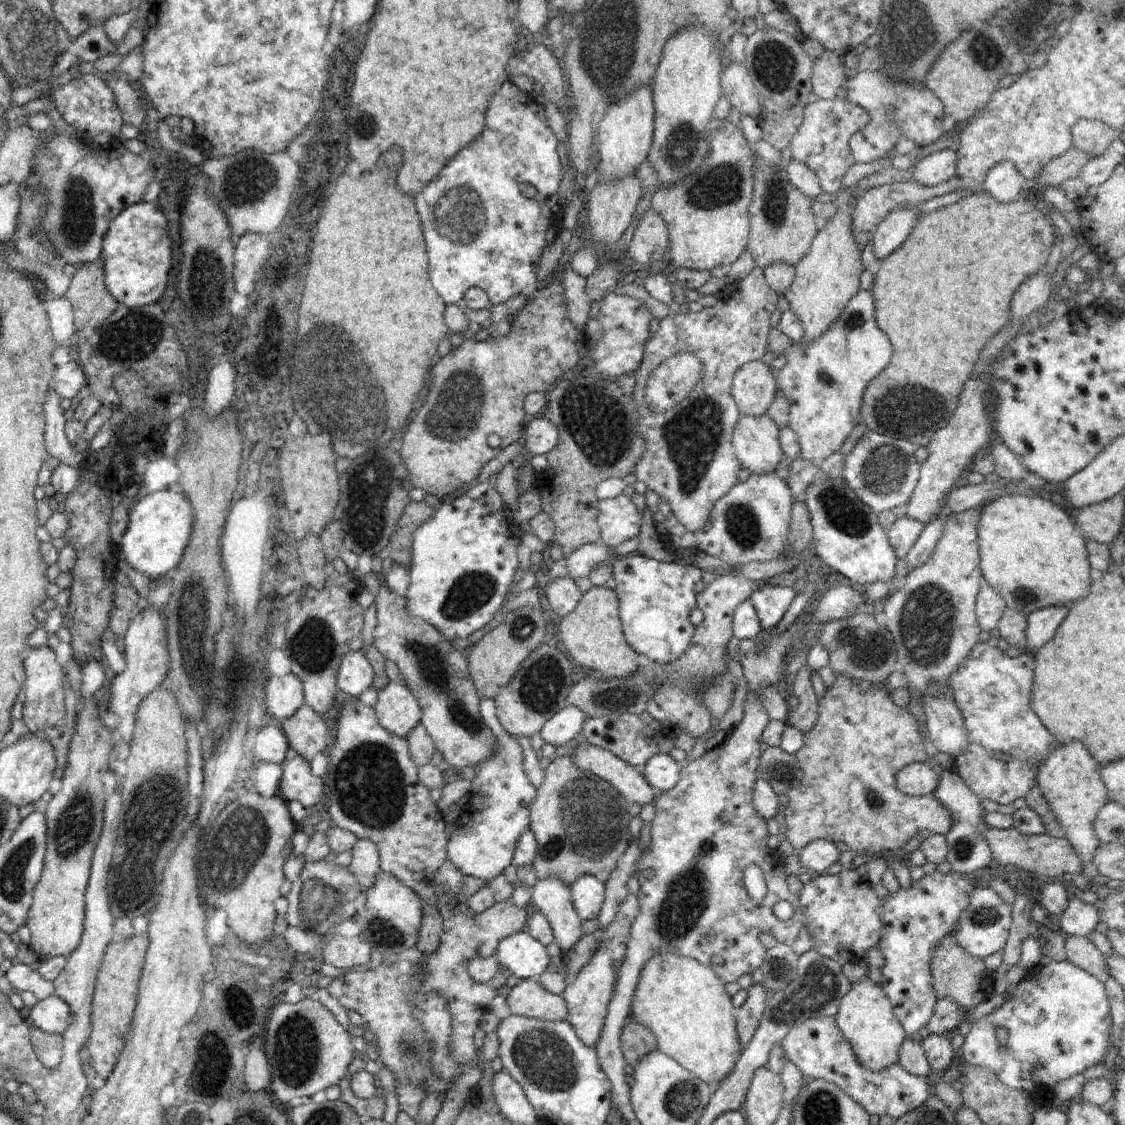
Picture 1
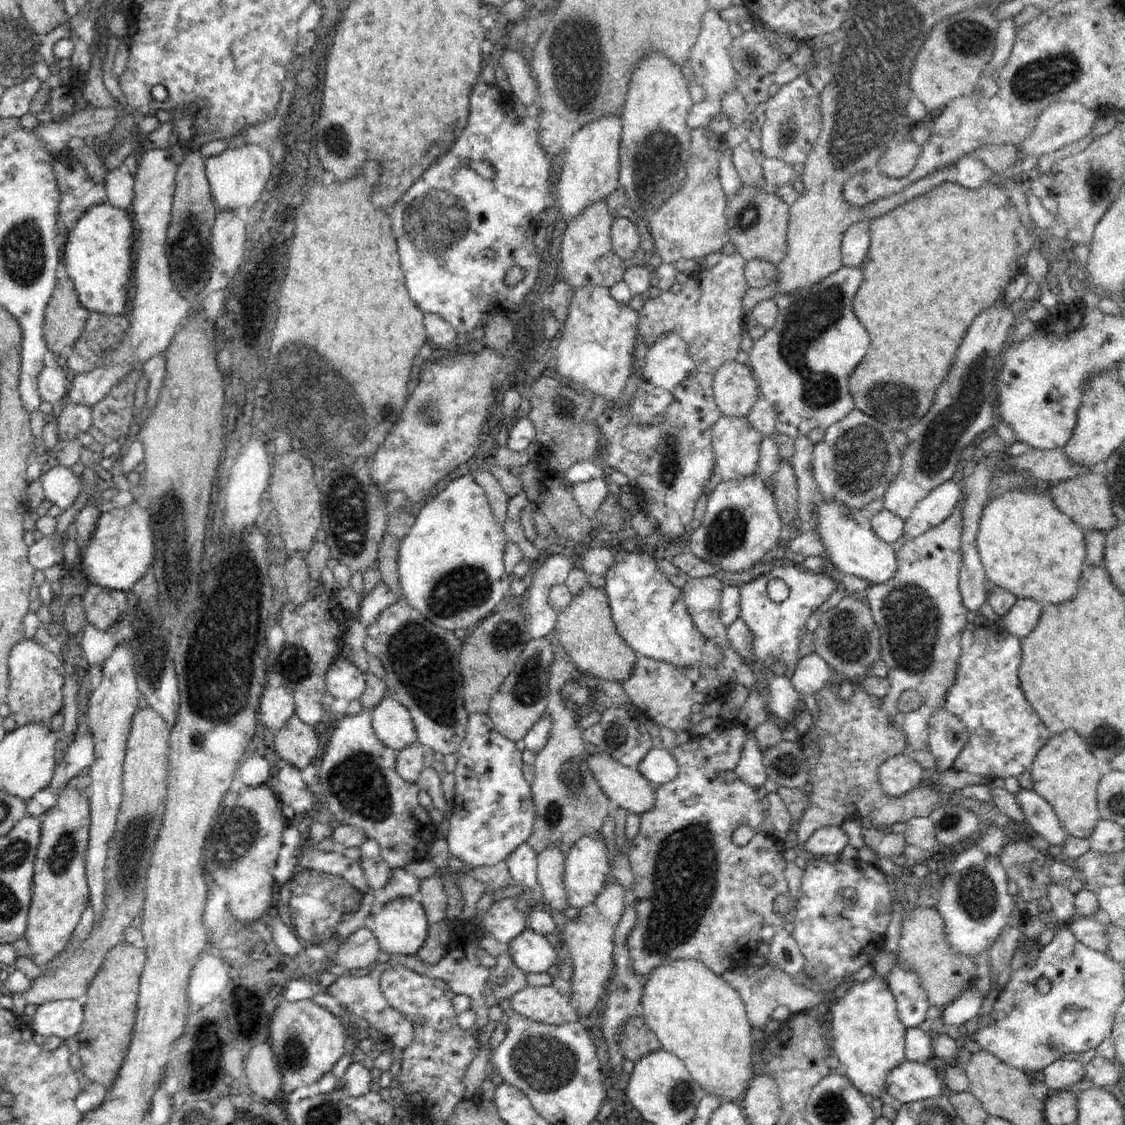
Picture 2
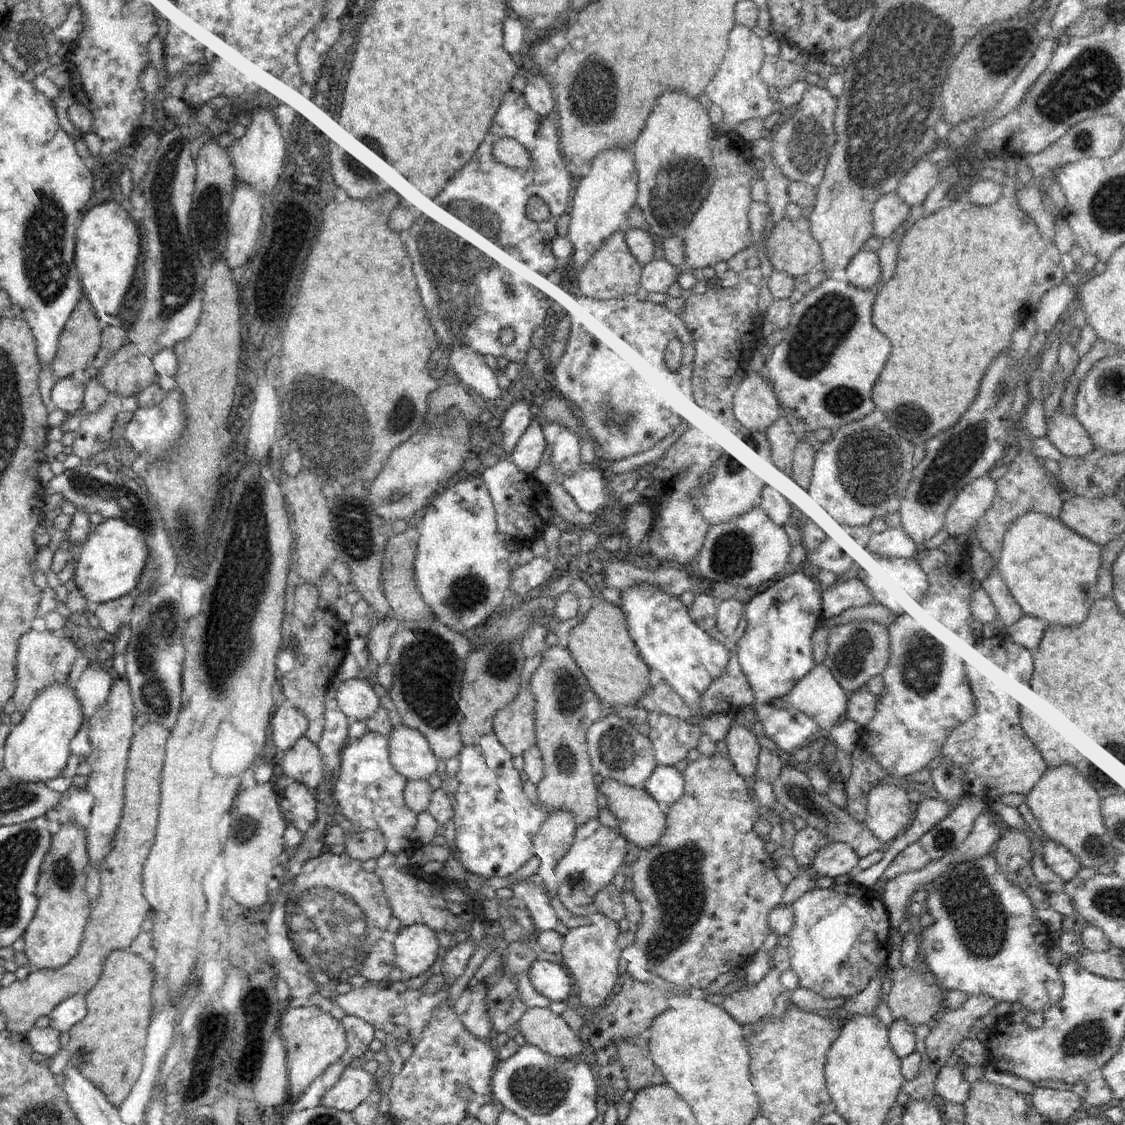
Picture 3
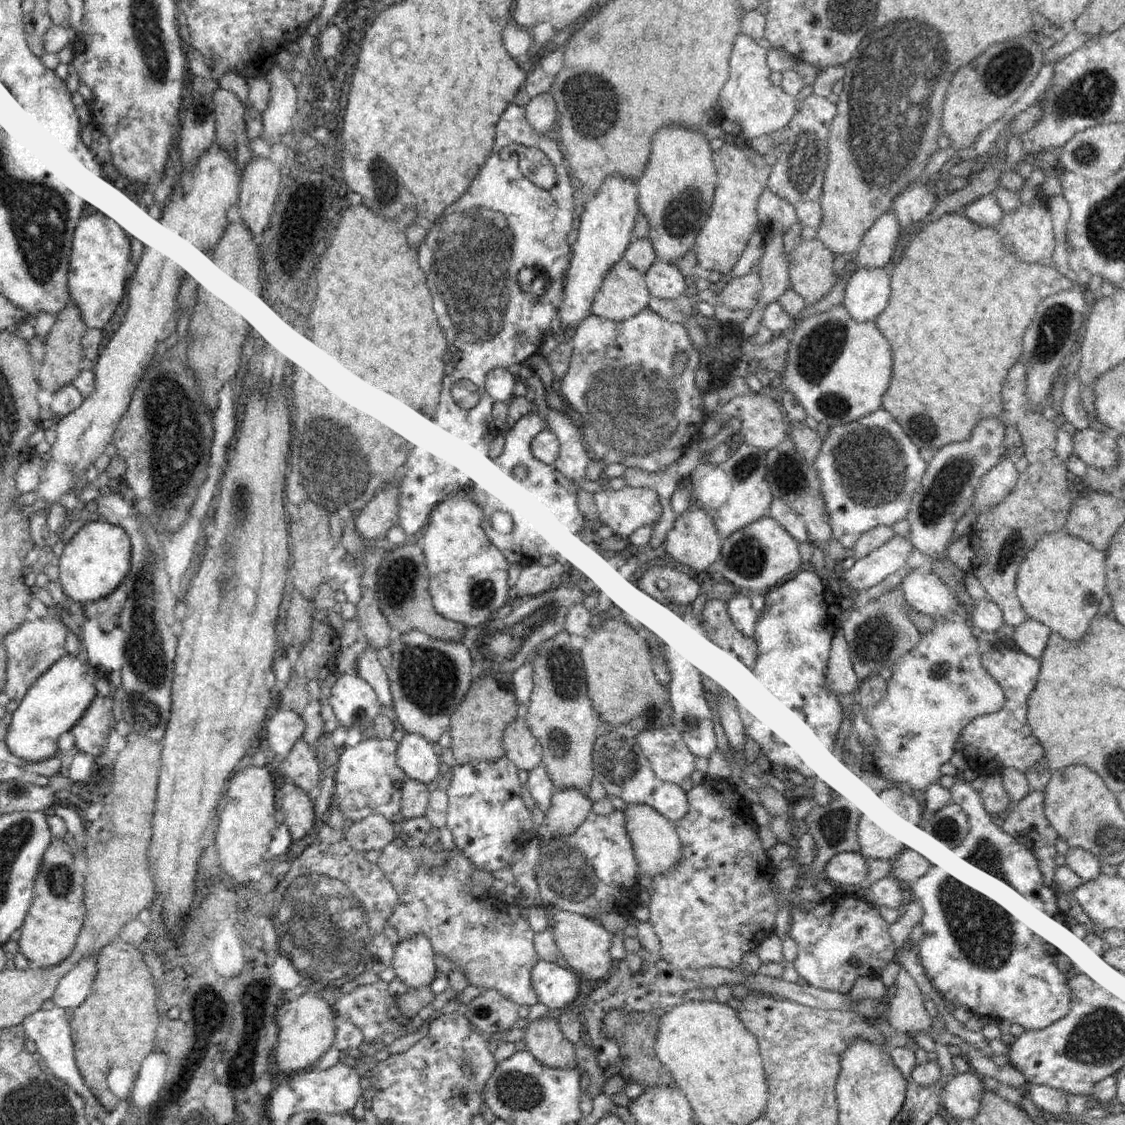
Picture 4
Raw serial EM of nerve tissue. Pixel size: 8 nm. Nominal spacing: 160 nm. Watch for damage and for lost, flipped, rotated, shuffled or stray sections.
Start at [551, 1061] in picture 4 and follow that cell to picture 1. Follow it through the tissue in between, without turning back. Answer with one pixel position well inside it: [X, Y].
[529, 999]

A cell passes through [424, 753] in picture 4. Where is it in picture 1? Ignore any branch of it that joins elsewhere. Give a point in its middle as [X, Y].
[397, 709]

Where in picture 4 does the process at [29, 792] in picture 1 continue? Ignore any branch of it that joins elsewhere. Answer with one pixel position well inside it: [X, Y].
[58, 700]

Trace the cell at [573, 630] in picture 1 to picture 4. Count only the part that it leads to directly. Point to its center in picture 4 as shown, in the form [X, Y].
[620, 677]

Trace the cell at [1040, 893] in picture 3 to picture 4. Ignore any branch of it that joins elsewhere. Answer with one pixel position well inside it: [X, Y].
[1025, 820]

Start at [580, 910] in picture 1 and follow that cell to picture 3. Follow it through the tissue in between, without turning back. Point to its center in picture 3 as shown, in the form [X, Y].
[597, 852]

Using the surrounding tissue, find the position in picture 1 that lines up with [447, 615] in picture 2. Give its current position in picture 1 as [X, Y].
[460, 620]

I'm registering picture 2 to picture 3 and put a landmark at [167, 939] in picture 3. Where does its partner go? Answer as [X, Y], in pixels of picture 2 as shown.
[162, 931]

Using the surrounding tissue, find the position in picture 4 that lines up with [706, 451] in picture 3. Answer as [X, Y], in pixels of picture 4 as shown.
[720, 444]

